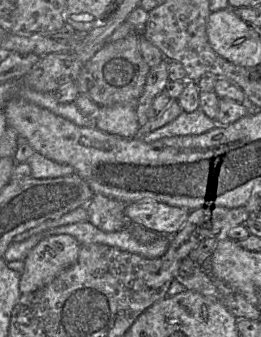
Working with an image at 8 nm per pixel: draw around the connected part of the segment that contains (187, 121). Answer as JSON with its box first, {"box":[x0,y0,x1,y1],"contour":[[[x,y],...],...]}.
{"box":[140,110,215,143],"contour":[[[201,110],[191,113],[182,112],[168,124],[140,136],[146,143],[151,143],[164,137],[198,135],[215,127],[215,121],[207,117]]]}

